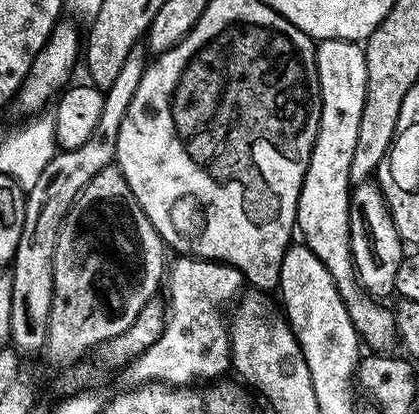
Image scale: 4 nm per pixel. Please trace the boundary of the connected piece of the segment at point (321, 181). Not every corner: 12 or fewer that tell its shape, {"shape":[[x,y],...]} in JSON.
{"shape":[[357,42],[316,46],[322,111],[297,233],[332,272],[359,339],[398,342],[358,284],[352,155],[368,88]]}

